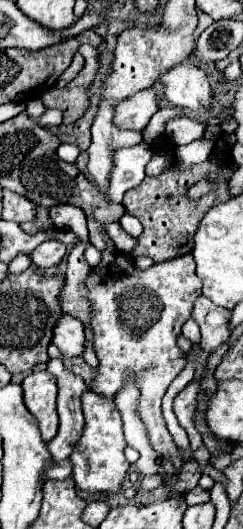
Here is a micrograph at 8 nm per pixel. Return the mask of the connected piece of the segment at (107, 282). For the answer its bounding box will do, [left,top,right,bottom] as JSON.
[84,249,202,469]

